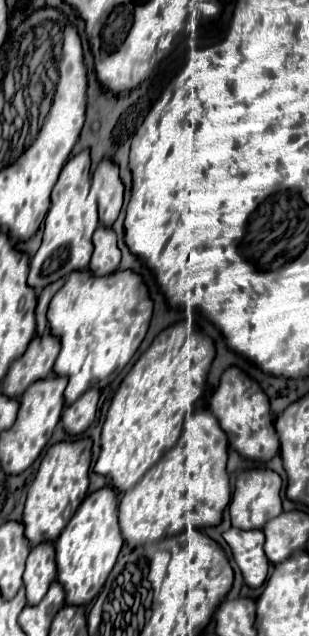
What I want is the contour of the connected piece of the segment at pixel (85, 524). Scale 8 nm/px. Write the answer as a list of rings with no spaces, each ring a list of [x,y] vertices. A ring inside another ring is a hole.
[[[104,487],[84,499],[56,541],[58,583],[66,593],[66,605],[88,605],[98,597],[98,591],[102,591],[110,571],[114,569],[122,545],[124,539],[118,527],[118,495],[114,489]]]

